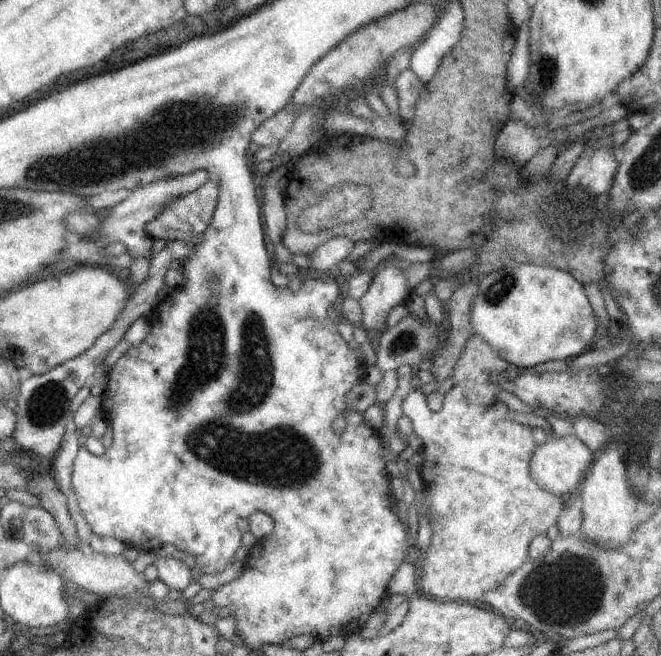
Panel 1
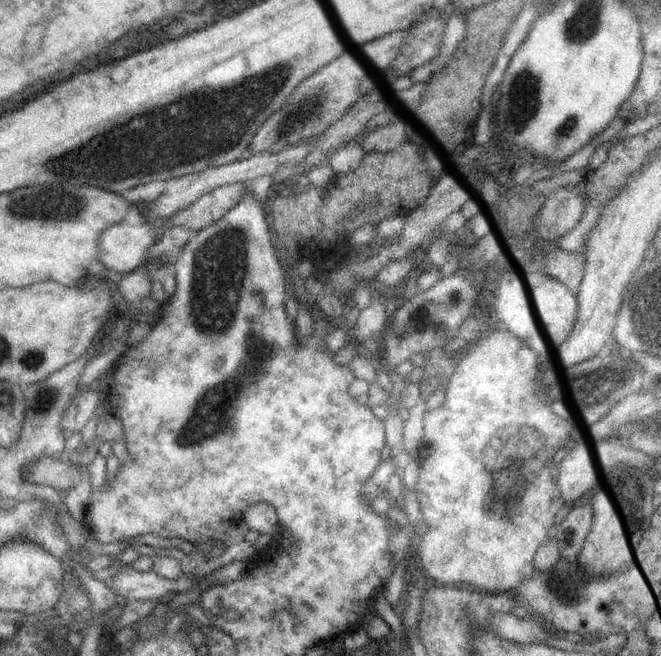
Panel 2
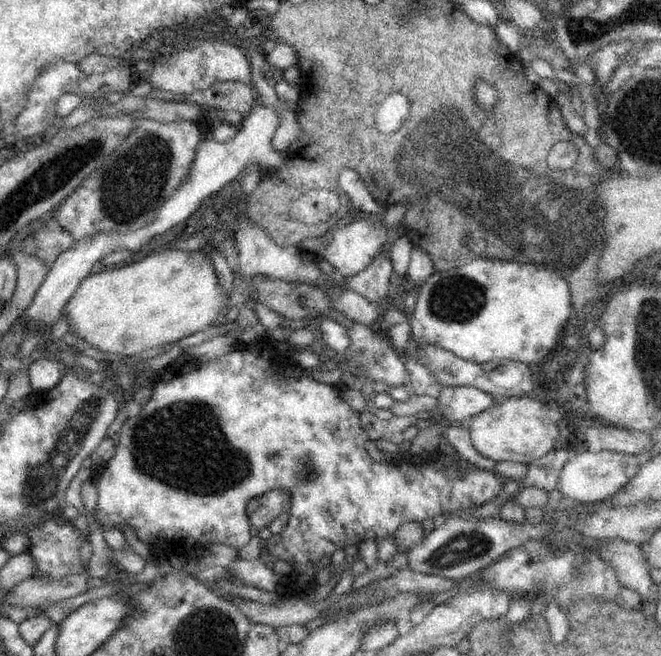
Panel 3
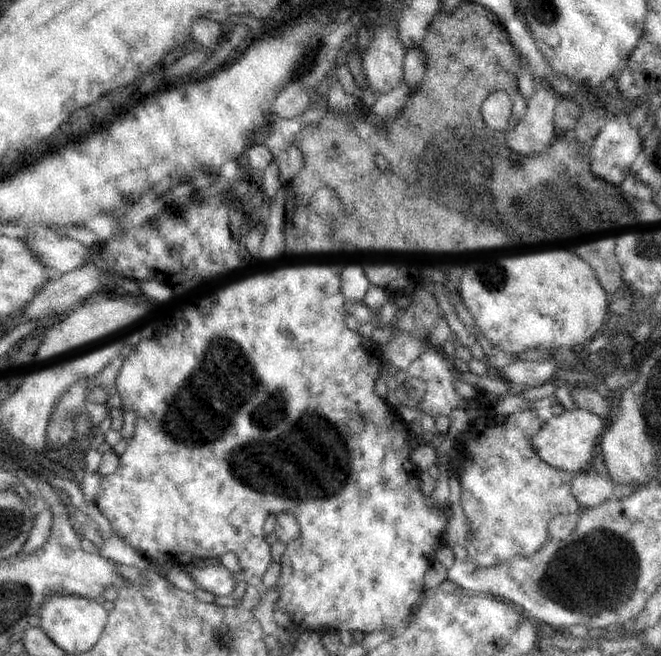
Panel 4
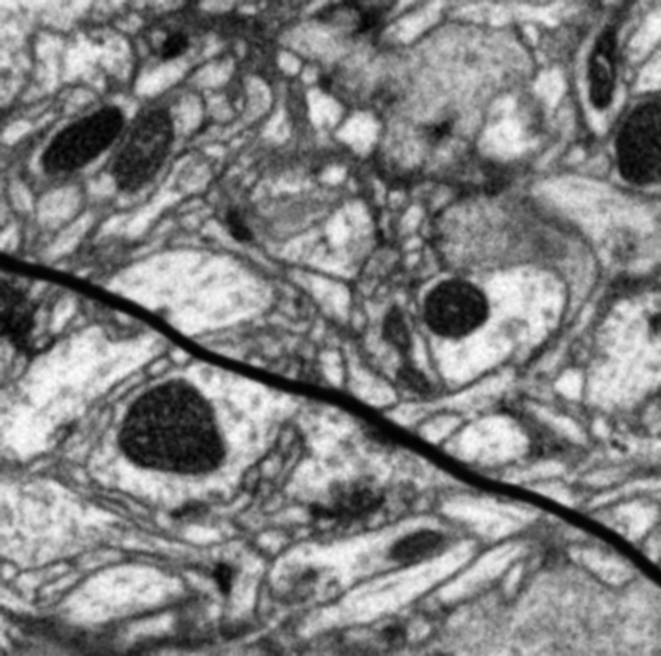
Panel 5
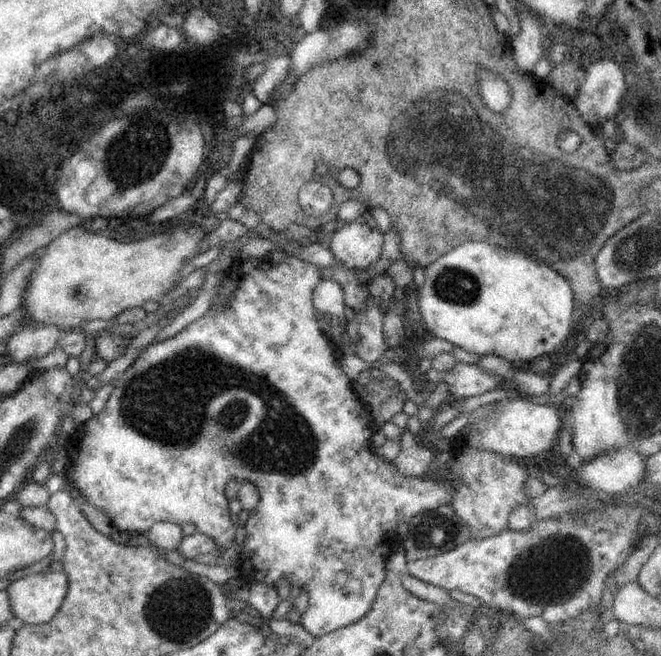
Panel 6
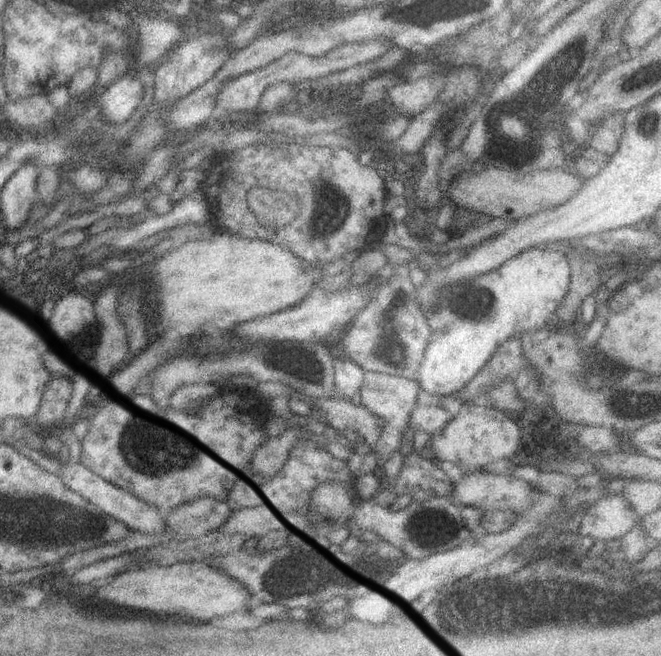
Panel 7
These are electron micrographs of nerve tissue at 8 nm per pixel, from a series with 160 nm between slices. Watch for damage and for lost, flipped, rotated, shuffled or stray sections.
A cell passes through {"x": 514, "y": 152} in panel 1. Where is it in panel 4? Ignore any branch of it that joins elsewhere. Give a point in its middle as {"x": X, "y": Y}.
{"x": 532, "y": 135}

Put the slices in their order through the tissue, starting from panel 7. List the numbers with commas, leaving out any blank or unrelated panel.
7, 5, 3, 6, 4, 1, 2

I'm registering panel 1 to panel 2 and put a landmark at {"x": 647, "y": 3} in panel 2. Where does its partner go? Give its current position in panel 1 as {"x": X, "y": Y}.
{"x": 653, "y": 0}

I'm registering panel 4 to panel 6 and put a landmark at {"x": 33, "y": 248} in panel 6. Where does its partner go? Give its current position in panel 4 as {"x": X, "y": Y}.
{"x": 62, "y": 312}

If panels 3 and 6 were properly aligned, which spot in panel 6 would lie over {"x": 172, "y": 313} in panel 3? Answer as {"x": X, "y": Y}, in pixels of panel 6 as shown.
{"x": 161, "y": 281}

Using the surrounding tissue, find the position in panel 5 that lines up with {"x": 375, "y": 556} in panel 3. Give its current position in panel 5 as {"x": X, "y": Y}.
{"x": 369, "y": 539}

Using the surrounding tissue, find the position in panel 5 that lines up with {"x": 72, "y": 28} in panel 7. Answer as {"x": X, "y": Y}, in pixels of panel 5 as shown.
{"x": 73, "y": 29}

